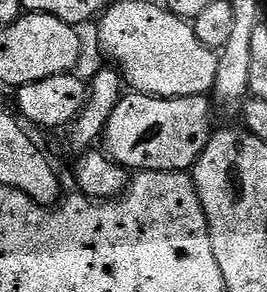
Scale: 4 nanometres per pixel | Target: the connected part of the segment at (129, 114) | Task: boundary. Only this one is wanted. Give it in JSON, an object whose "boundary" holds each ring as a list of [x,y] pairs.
{"boundary":[[[128,91],[121,96],[120,102],[114,107],[114,111],[110,115],[110,119],[104,128],[104,136],[102,138],[103,148],[106,150],[107,156],[113,161],[123,165],[129,171],[143,171],[146,173],[183,173],[191,170],[195,166],[196,161],[202,155],[202,151],[206,147],[206,143],[211,139],[214,132],[214,124],[212,125],[212,105],[208,102],[207,96],[202,97],[151,97],[145,93]]]}

